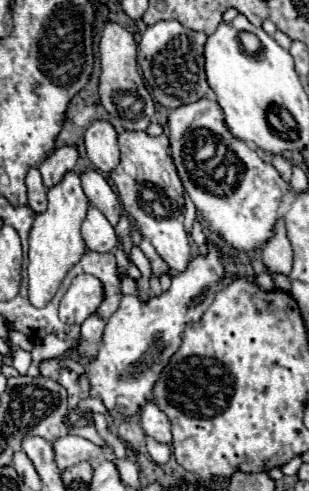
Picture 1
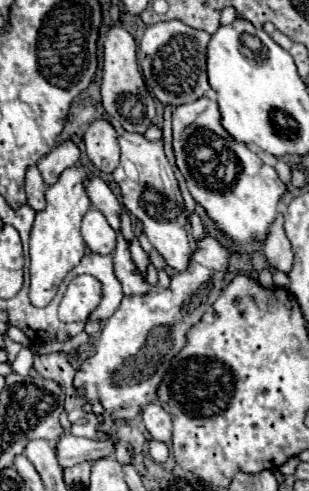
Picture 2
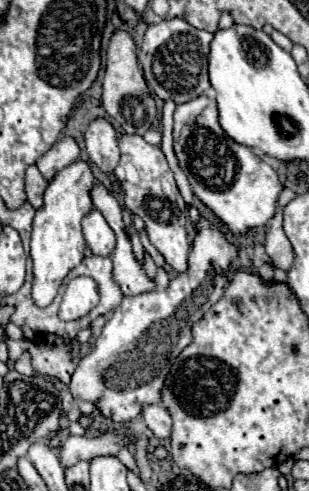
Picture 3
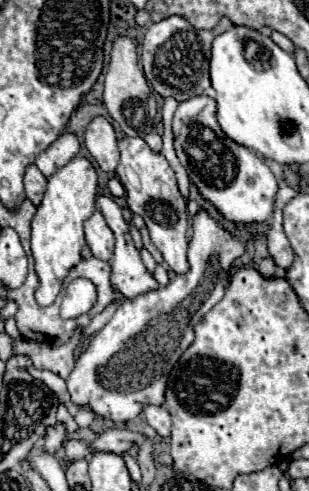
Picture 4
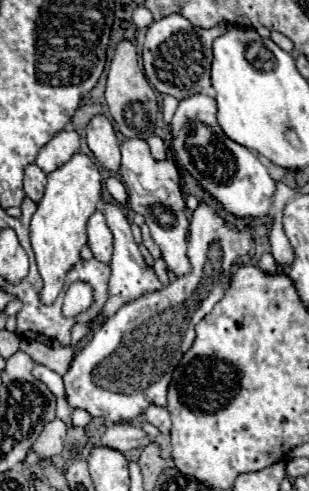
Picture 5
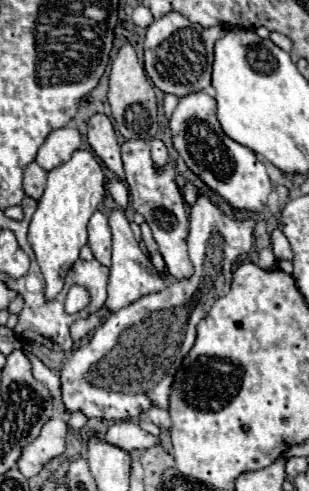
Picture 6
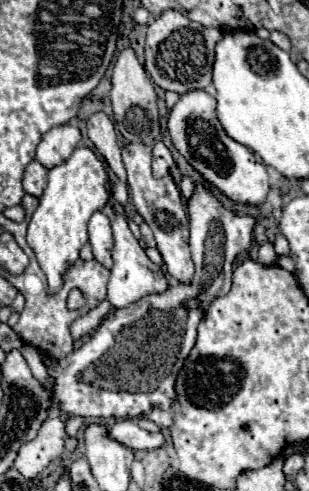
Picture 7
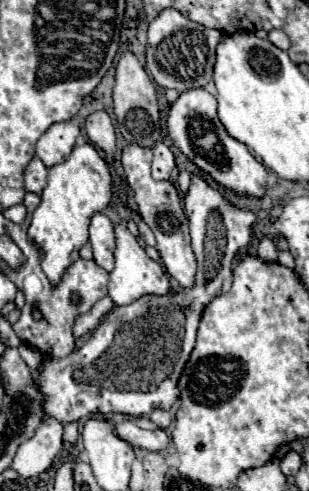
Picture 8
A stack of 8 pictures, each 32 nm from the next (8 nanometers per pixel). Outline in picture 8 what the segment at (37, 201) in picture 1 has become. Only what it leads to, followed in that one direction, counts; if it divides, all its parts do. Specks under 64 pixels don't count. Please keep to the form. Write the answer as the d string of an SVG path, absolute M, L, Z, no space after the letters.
M32 158L30 164L26 166L26 172L24 172L26 190L34 192L34 194L40 194L46 186L46 174L48 174L48 168L44 164L40 164L40 160Z

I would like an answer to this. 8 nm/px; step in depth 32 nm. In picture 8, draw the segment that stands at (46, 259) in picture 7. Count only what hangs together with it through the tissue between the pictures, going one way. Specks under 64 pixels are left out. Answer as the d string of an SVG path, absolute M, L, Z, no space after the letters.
M78 144L68 156L68 160L48 170L48 184L42 192L40 206L32 214L28 240L36 244L42 258L42 270L52 286L56 286L64 270L80 258L78 252L88 242L90 218L96 212L102 212L108 206L110 198L112 178L108 164L90 144Z

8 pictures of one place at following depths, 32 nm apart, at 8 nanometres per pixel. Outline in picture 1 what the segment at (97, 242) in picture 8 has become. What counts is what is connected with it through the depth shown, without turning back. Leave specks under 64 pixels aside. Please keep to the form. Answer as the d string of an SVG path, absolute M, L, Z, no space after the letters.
M96 206L88 208L86 220L82 224L82 238L92 252L112 252L118 246L118 236L112 224Z

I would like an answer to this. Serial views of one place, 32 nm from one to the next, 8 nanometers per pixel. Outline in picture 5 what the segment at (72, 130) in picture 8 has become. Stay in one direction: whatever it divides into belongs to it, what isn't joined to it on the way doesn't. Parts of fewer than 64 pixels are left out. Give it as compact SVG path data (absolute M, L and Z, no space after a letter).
M72 128L62 130L40 150L36 164L44 174L50 174L62 164L66 164L78 150L80 150L80 136Z

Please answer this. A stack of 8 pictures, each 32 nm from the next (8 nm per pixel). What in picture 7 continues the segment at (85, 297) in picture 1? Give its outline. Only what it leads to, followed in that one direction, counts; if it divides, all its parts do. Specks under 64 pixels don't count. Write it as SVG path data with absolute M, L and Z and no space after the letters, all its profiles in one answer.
M74 288L68 294L68 302L66 304L68 304L68 310L78 310L78 308L82 308L86 304L86 298L84 298L84 294L78 288Z

